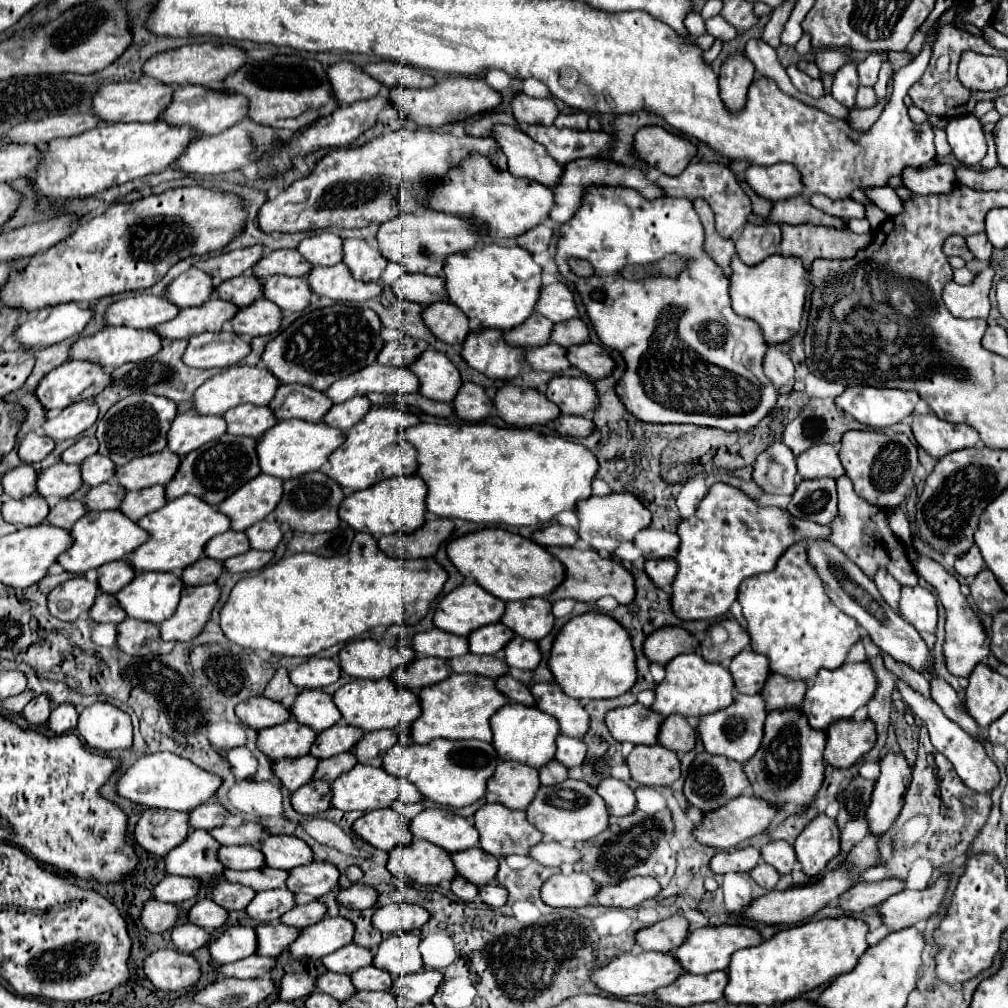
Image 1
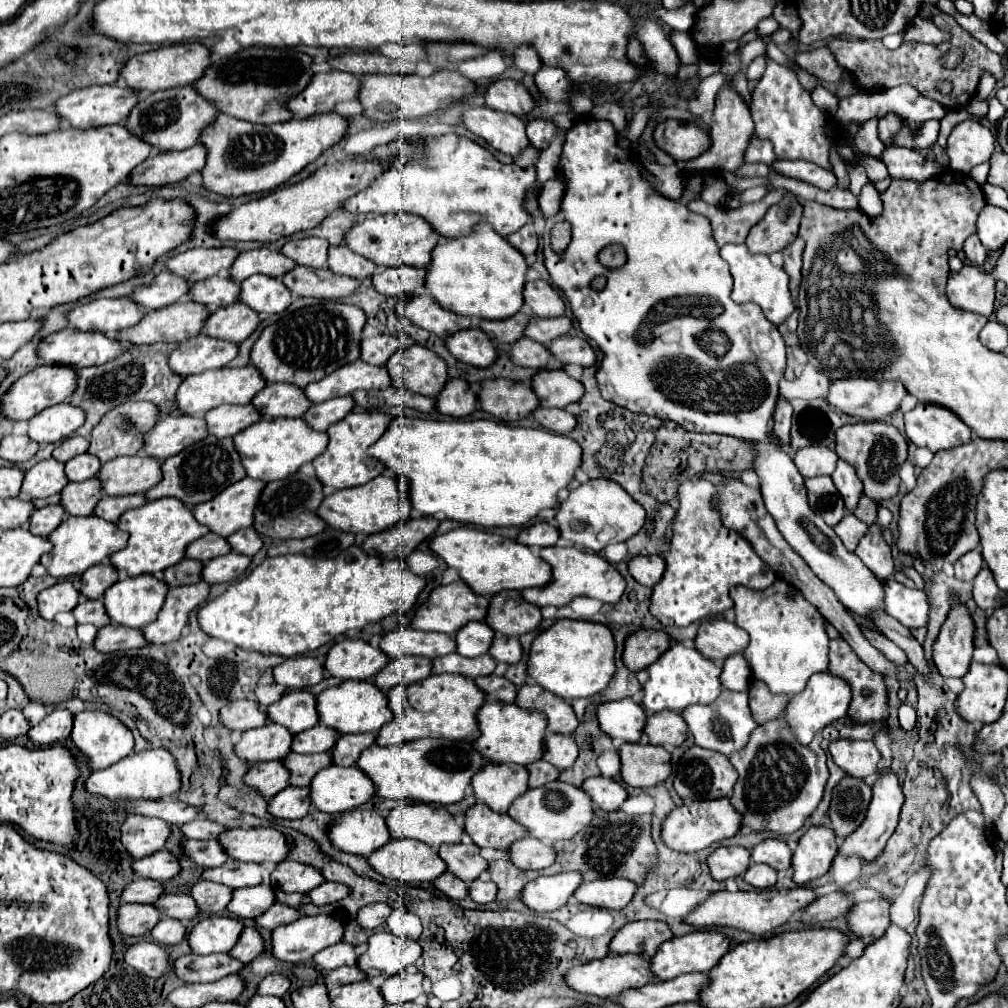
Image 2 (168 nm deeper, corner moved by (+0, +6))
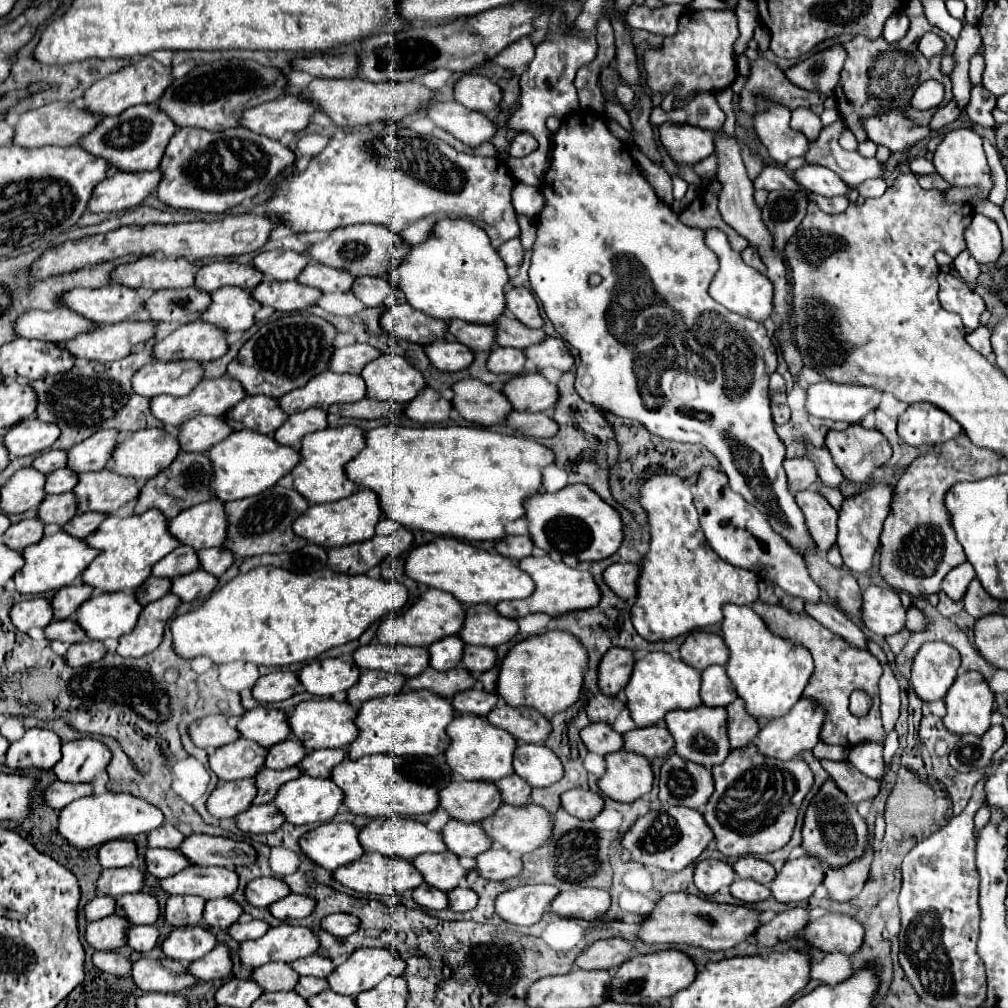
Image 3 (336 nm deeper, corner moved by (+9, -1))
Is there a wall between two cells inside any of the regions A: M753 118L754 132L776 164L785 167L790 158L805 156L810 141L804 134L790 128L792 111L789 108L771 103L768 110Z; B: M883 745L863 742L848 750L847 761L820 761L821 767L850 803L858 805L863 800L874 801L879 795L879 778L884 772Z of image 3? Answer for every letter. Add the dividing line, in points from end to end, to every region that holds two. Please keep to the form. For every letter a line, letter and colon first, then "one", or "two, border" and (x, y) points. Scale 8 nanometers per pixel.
A: one
B: two, border (847, 761), (861, 772), (878, 781)

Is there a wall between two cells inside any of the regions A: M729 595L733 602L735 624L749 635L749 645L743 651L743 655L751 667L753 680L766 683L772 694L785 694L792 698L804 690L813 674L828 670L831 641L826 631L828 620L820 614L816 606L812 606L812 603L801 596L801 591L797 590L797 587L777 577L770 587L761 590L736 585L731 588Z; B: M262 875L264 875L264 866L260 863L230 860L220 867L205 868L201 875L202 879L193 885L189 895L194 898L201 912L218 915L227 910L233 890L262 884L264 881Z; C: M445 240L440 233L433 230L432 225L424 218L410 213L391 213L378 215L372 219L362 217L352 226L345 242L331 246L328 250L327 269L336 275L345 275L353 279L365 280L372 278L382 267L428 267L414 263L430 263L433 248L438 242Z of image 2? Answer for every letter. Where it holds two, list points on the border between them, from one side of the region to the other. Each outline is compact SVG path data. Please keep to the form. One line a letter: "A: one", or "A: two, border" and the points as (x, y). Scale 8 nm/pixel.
A: one
B: two, border (202, 879), (223, 883), (232, 890)
C: two, border (344, 242), (353, 251), (365, 258), (369, 258), (378, 268)

